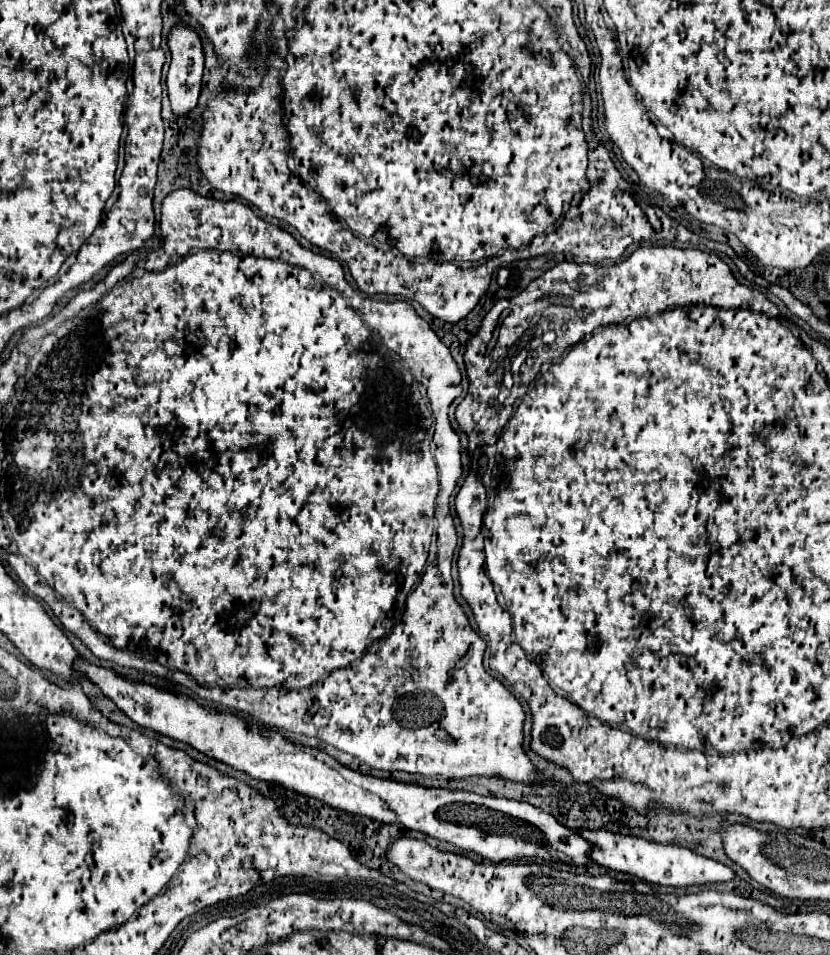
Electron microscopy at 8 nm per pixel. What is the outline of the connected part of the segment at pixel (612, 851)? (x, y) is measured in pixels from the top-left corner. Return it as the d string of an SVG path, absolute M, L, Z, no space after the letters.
M577 830L583 838L587 838L591 844L595 844L595 850L591 852L591 858L611 870L617 872L629 872L649 884L661 884L661 886L673 886L673 888L689 888L689 886L701 886L701 884L715 884L715 882L731 882L737 878L737 874L707 856L699 856L689 848L683 846L671 846L671 844L657 844L635 836L621 836L611 834L605 830Z

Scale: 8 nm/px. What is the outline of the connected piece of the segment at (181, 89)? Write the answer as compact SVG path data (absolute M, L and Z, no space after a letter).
M179 24L169 34L169 50L171 50L171 66L167 74L167 92L171 100L171 108L175 116L189 114L199 100L201 94L201 76L203 76L203 48L199 36L185 24Z

